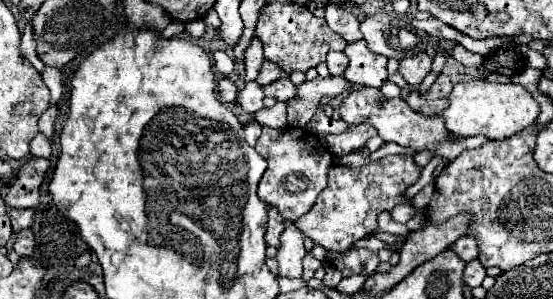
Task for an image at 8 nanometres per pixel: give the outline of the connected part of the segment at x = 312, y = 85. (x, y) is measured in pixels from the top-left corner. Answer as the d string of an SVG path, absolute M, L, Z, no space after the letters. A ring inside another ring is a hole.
M328 76L328 78L316 78L312 82L304 82L298 86L296 100L288 102L288 124L290 126L306 126L318 106L318 100L328 96L338 96L342 92L350 92L354 86L344 76Z

